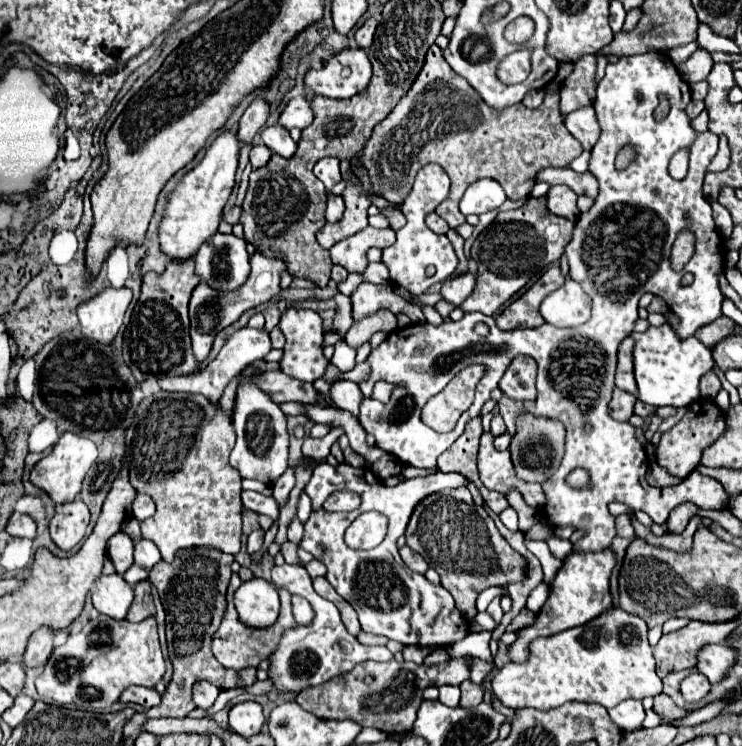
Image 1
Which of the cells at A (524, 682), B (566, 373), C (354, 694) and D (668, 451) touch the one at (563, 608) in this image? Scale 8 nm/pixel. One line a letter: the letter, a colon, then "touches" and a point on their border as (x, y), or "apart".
A: touches (558, 632)
B: touches (592, 550)
C: apart
D: apart

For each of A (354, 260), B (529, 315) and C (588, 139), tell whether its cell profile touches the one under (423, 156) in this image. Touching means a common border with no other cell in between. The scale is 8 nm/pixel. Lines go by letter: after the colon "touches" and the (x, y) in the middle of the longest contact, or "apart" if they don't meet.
A: touches (349, 236)
B: apart
C: touches (571, 134)

